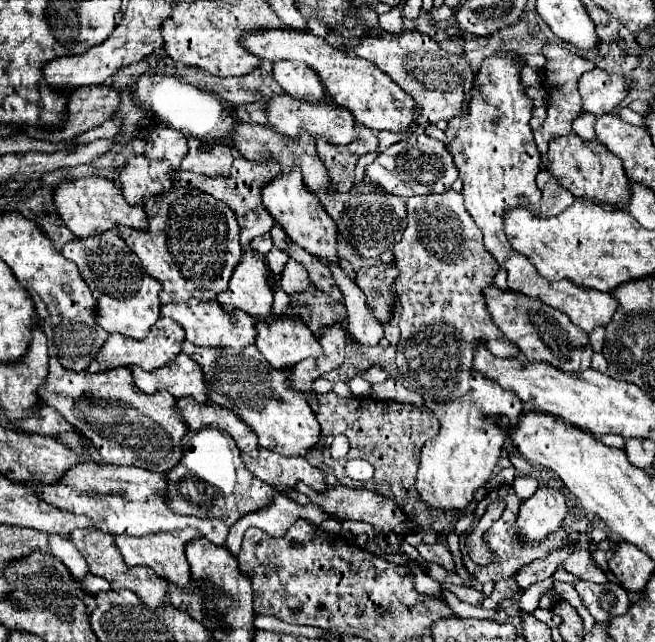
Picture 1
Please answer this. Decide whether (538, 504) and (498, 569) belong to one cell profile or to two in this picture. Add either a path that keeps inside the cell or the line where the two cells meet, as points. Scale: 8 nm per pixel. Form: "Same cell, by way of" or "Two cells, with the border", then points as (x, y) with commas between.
Two cells, with the border (522, 501), (516, 520), (519, 539), (522, 544), (541, 542), (553, 531), (563, 526)

